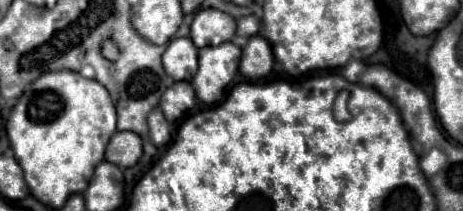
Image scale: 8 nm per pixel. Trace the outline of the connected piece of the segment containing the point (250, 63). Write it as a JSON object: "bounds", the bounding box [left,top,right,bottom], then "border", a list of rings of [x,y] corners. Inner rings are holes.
{"bounds":[239,36,273,80],"border":[[[263,36],[249,38],[247,46],[243,48],[239,72],[245,78],[257,80],[257,78],[267,76],[271,72],[271,68],[273,68],[273,50],[271,50],[271,44]]]}

